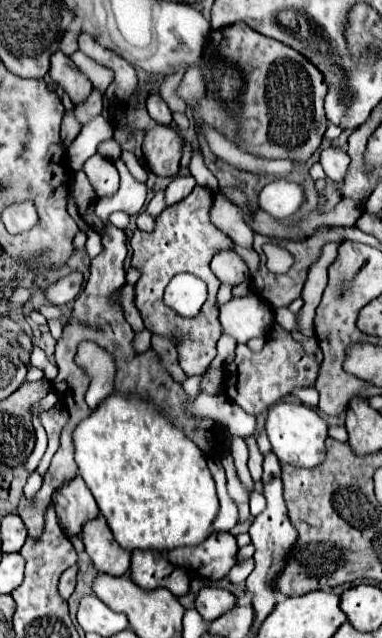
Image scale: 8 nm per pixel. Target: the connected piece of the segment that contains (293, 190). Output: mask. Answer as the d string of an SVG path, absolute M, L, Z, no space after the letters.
M285 178L273 180L257 196L257 206L275 220L285 220L305 202L303 186Z

